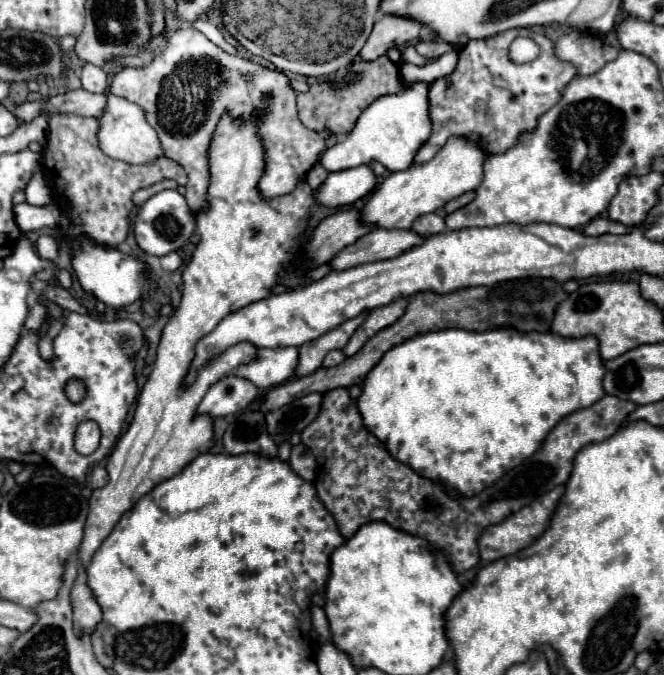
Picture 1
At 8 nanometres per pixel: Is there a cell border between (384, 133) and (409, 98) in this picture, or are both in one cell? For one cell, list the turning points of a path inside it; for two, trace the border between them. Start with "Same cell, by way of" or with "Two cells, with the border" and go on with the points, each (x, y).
Same cell, by way of (390, 114)

